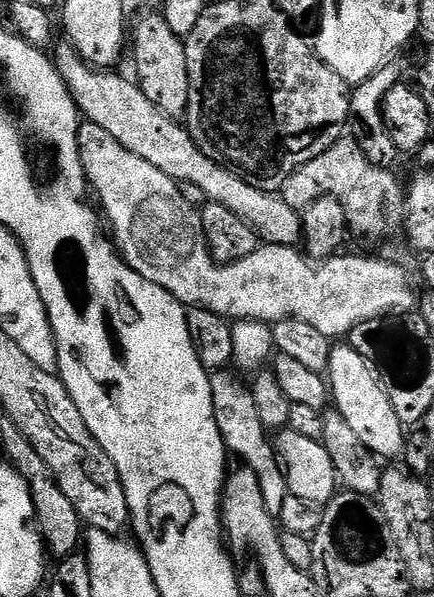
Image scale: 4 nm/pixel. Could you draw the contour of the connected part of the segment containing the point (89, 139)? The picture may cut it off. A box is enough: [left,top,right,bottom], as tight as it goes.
[78,121,418,339]

